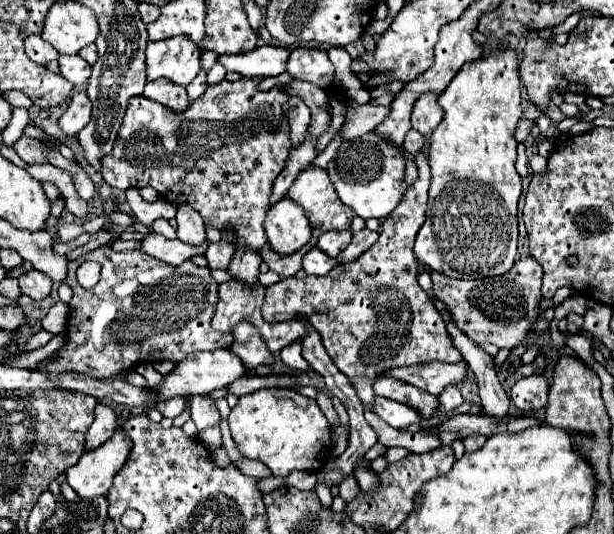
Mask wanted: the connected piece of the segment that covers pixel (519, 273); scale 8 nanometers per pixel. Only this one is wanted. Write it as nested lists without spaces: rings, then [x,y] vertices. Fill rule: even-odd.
[[[527,256],[516,261],[511,270],[505,274],[505,278],[511,282],[509,286],[505,286],[507,282],[503,282],[503,276],[469,280],[459,284],[459,280],[455,278],[451,280],[439,272],[431,272],[435,296],[451,312],[451,316],[455,318],[453,322],[461,332],[465,332],[473,342],[491,342],[497,348],[515,348],[523,344],[527,332],[531,330],[539,316],[541,264],[533,256]]]

